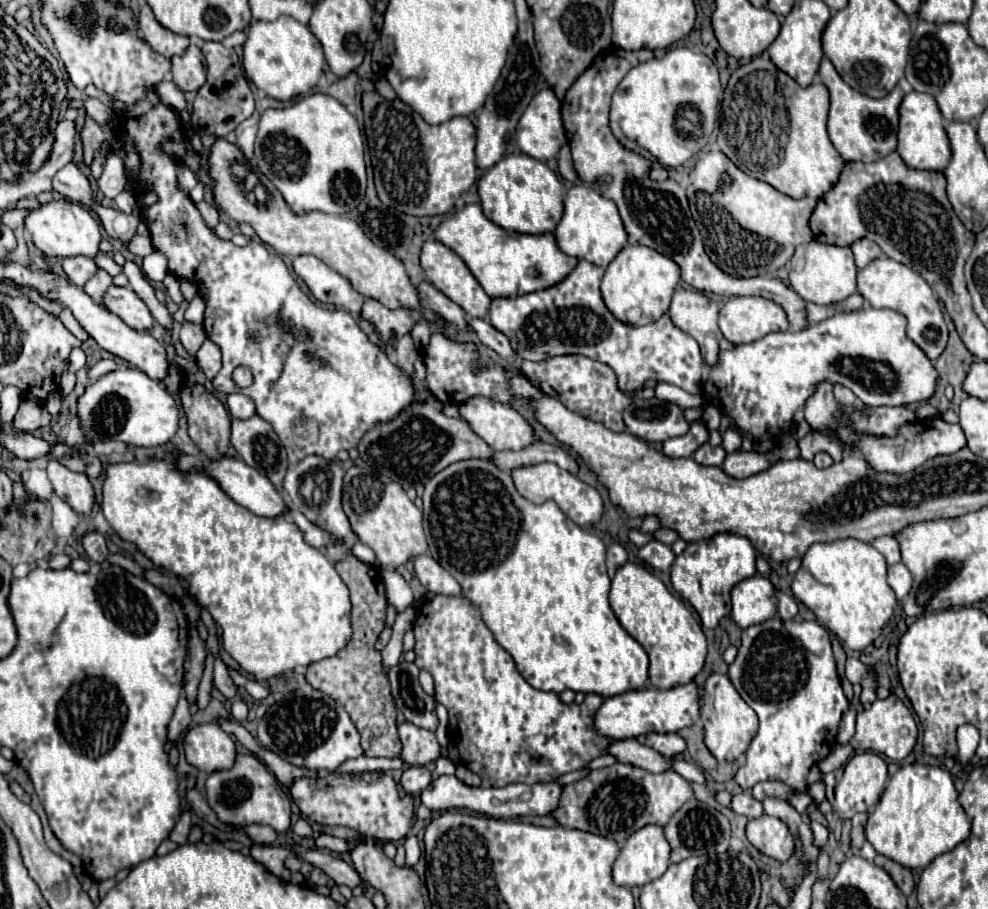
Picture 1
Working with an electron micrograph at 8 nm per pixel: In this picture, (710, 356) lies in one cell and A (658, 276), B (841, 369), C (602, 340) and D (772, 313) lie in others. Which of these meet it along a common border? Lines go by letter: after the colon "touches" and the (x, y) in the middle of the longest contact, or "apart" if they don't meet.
A: touches (671, 299)
B: touches (718, 361)
C: touches (691, 336)
D: touches (717, 321)

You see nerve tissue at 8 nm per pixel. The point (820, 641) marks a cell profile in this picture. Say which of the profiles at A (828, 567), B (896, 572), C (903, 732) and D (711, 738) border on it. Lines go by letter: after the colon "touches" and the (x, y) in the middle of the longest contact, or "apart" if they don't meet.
A: touches (823, 626)
B: apart
C: touches (827, 754)
D: touches (750, 707)

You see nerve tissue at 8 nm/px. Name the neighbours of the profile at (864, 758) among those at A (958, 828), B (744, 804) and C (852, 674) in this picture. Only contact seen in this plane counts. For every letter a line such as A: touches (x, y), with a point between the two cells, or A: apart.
A: touches (880, 796)
B: apart
C: apart

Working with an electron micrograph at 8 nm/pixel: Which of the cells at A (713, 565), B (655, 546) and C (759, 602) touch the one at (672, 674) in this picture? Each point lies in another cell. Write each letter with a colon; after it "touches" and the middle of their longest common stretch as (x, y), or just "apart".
A: touches (692, 610)
B: touches (648, 567)
C: apart

